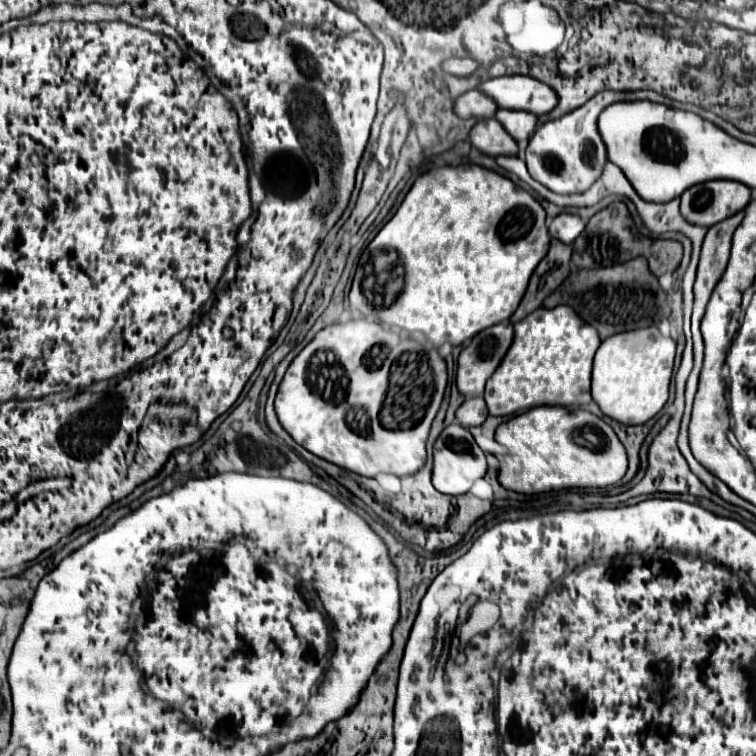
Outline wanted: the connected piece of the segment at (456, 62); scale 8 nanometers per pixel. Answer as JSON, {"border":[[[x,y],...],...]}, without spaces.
{"border":[[[448,58],[442,62],[442,70],[454,76],[468,76],[476,70],[476,62],[470,58]]]}

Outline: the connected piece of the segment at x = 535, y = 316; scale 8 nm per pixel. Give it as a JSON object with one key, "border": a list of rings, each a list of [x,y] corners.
{"border":[[[556,306],[552,310],[538,308],[522,322],[514,324],[514,344],[510,352],[504,356],[498,372],[486,382],[484,400],[488,404],[488,412],[492,416],[510,416],[516,412],[530,410],[534,406],[586,406],[592,402],[590,396],[590,370],[592,370],[594,354],[600,346],[598,332],[586,324],[578,314],[568,306]]]}

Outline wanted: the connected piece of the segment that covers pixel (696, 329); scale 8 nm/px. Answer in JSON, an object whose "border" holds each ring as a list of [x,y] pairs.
{"border":[[[738,212],[736,216],[730,216],[718,224],[714,224],[712,228],[708,228],[708,234],[704,238],[704,244],[702,244],[702,252],[700,252],[700,262],[698,262],[698,272],[696,272],[696,282],[694,282],[694,310],[692,310],[692,338],[694,338],[694,368],[692,368],[692,374],[688,378],[688,384],[686,384],[686,410],[684,410],[684,418],[686,422],[690,422],[690,414],[692,414],[692,402],[694,402],[694,394],[696,394],[696,388],[698,388],[698,376],[700,376],[700,370],[702,370],[702,360],[704,360],[704,344],[702,344],[702,334],[700,334],[700,320],[704,316],[704,310],[706,310],[706,304],[708,304],[708,298],[716,286],[716,282],[720,280],[726,264],[728,264],[728,256],[730,256],[730,240],[732,240],[732,234],[736,230],[736,226],[740,224],[740,220],[744,218],[744,212]]]}

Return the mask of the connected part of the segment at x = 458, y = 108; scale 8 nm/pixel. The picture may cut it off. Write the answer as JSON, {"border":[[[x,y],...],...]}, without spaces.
{"border":[[[468,90],[454,102],[454,114],[468,120],[468,118],[492,118],[496,114],[498,106],[494,106],[494,100],[484,96],[482,92]]]}

